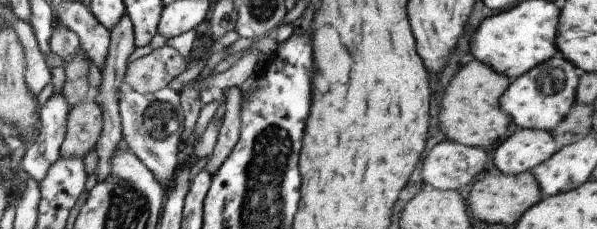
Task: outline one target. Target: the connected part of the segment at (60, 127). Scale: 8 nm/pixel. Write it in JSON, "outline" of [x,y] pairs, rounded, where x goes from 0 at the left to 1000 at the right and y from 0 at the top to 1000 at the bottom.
{"outline":[[[106,393],[87,410],[69,467],[65,590],[54,633],[45,638],[35,694],[35,729],[65,803],[102,686],[117,485],[119,463]]]}

